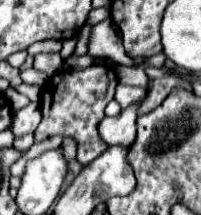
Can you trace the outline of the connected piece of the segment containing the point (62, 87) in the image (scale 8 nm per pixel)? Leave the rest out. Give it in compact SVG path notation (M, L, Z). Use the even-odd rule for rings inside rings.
M91 65L81 71L59 71L53 77L47 79L41 95L41 113L43 119L35 131L35 141L41 141L49 135L63 135L63 137L75 137L77 139L77 159L81 165L91 163L95 157L99 157L107 143L99 135L99 123L105 117L105 107L113 99L115 85L117 85L117 73L109 65Z

